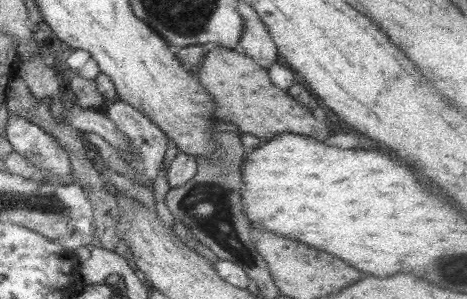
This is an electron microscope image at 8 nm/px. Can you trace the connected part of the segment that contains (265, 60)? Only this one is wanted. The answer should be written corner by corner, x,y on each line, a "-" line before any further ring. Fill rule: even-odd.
245,19
238,42
238,50
253,62
266,69
277,60
277,47
271,40
266,26
257,19

